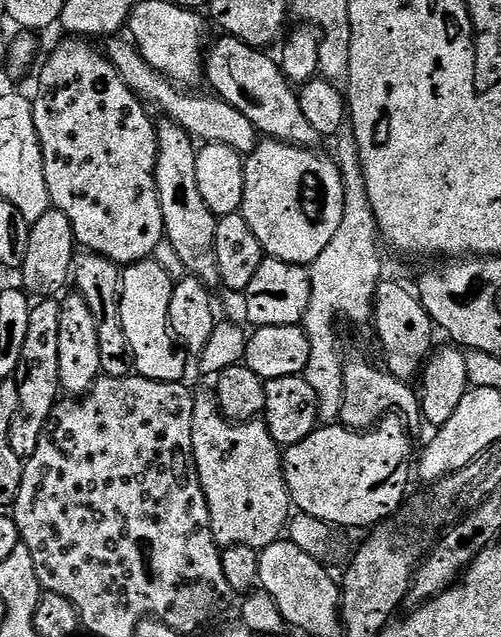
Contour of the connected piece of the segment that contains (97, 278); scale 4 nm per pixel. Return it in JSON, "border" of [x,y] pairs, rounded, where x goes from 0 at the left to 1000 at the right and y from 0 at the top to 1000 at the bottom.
{"border":[[[164,394],[150,402],[144,424],[144,447],[156,462],[170,469],[176,482],[184,482],[184,495],[196,509],[200,526],[200,570],[204,586],[216,592],[261,590],[261,556],[255,532],[250,531],[248,513],[240,498],[240,422],[214,403],[196,397]]]}

